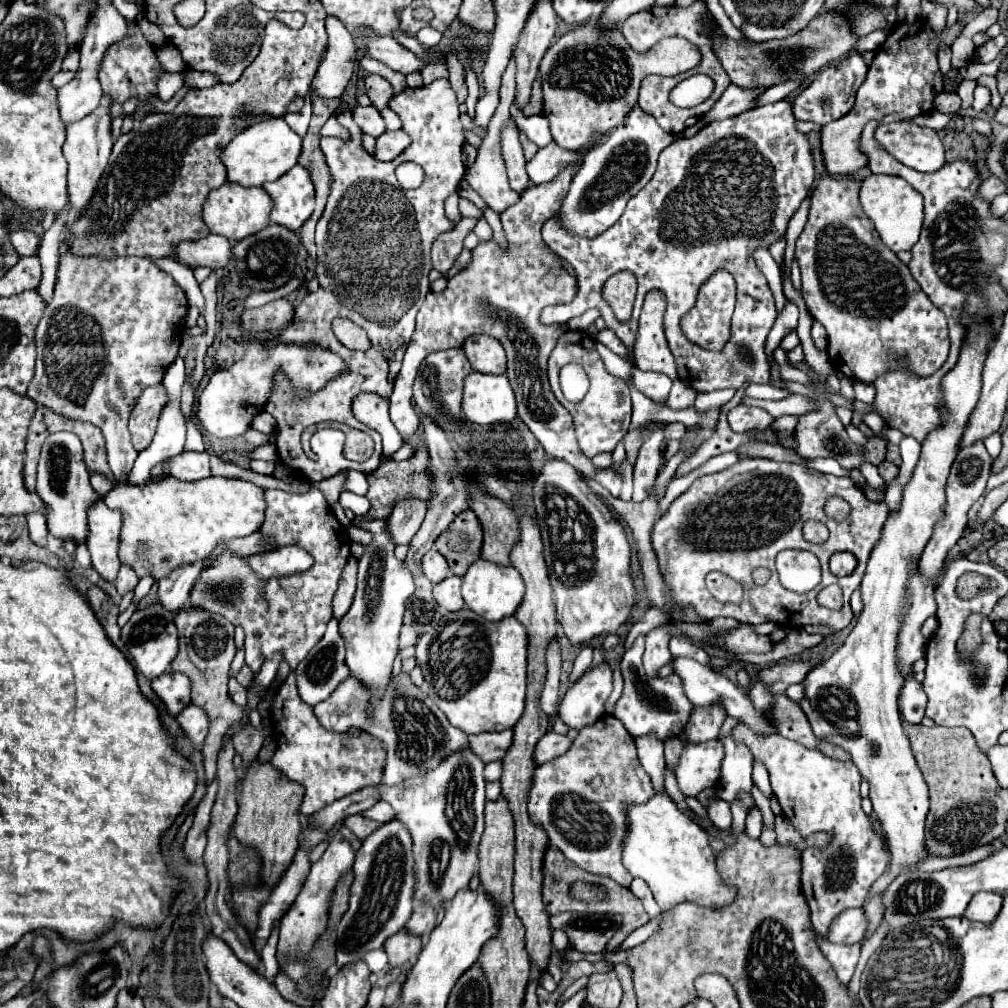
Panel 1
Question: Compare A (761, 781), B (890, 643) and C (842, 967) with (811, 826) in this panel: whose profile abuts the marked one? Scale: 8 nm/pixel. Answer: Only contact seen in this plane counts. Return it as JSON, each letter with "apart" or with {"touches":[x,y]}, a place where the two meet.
{"A":{"touches":[768,775]},"B":{"touches":[856,768]},"C":{"touches":[819,933]}}

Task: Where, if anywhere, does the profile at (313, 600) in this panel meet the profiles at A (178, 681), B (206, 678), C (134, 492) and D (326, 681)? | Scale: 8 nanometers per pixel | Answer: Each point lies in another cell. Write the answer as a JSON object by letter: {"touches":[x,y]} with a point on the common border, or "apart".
{"A":"apart","B":{"touches":[213,613]},"C":{"touches":[263,511]},"D":{"touches":[313,645]}}

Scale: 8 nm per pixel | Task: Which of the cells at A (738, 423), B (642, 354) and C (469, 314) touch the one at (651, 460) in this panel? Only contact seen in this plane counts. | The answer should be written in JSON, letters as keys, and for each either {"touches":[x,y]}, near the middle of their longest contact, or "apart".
{"A":"apart","B":"apart","C":{"touches":[632,482]}}

